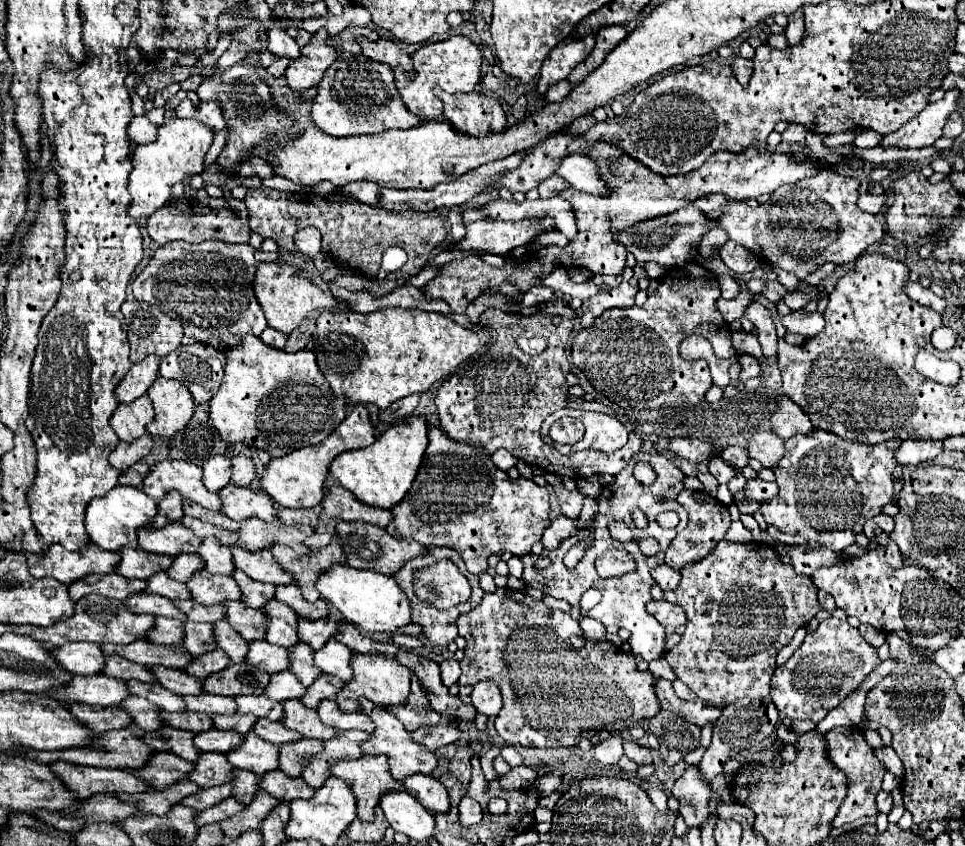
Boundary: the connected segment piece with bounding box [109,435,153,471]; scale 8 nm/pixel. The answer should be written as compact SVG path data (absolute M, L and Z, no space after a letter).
M143 435L139 439L135 439L133 443L119 443L111 455L109 455L109 463L119 469L125 471L125 467L131 467L133 463L137 463L139 459L143 459L153 447L153 441L149 435Z

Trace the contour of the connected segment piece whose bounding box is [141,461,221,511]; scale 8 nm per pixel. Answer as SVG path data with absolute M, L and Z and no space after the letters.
M159 461L143 479L141 489L155 501L165 497L169 489L177 489L183 497L193 499L211 511L221 509L217 493L207 491L201 483L201 467L189 461Z

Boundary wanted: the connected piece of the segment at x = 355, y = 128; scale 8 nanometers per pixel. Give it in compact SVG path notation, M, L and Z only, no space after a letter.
M339 53L333 65L325 71L321 83L317 85L311 117L323 133L333 137L369 135L389 129L411 129L423 121L421 117L407 111L395 87L393 69L387 63L353 53Z

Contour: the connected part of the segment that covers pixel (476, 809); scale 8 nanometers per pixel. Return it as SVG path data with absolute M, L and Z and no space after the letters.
M465 795L459 803L459 823L465 827L471 827L471 825L477 825L481 821L481 817L483 817L483 811L481 811L479 803Z

